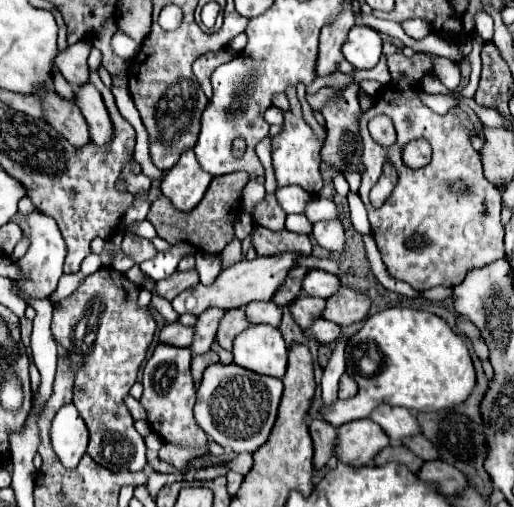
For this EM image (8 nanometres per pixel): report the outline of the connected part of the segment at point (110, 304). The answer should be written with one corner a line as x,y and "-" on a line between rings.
100,268
54,308
52,318
54,340
68,354
70,368
74,370
72,404
78,408
90,432
86,452
98,466
112,472
118,472
122,466
138,466
142,470
146,464
144,440
124,406
124,398
136,382
138,368
146,358
156,330
152,314
136,306
138,292
140,288
126,280
126,276
112,268

